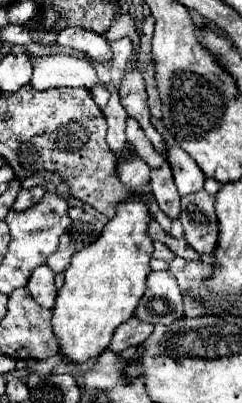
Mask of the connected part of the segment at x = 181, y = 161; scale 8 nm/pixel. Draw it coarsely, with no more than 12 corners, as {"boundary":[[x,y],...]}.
{"boundary":[[161,119],[151,123],[168,146],[167,162],[179,194],[199,192],[205,174]]}

